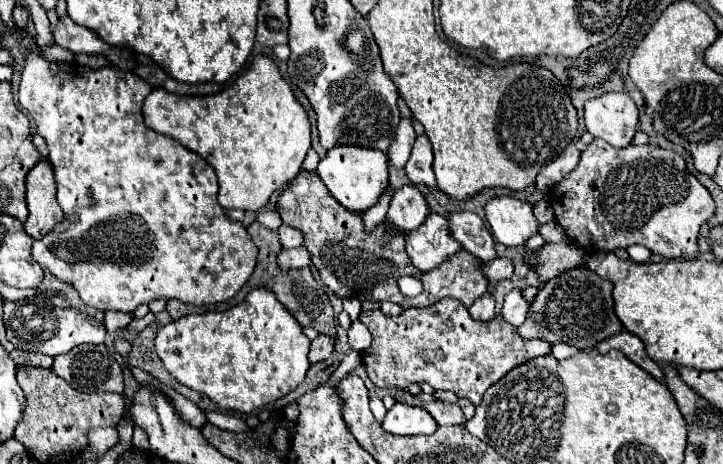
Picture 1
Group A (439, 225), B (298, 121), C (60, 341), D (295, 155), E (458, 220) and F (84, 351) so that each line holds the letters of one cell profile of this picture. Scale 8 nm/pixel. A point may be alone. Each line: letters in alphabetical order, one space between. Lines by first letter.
A
B D
C
E
F

